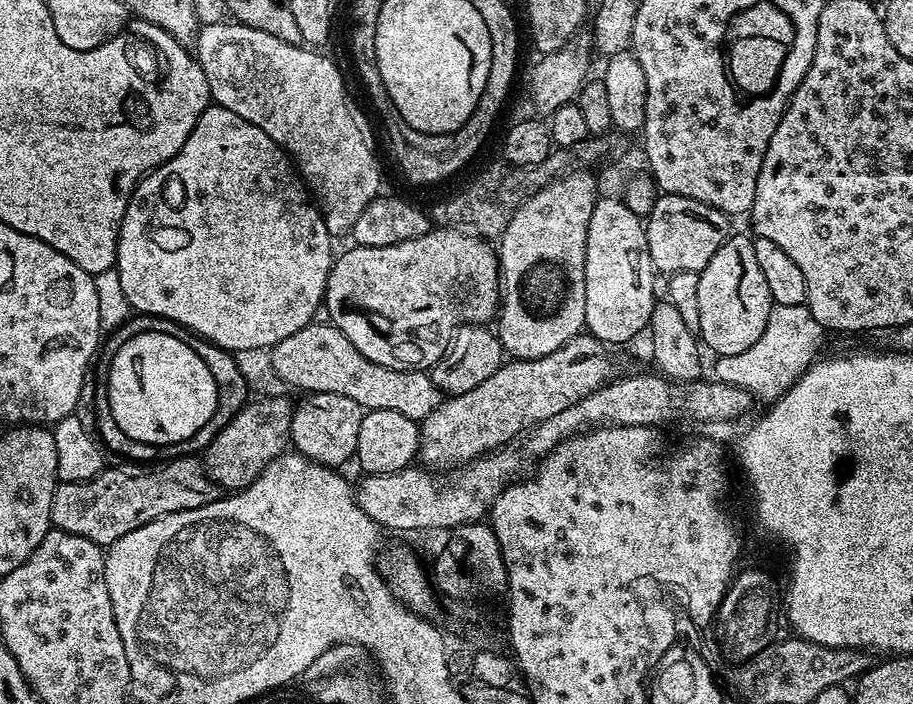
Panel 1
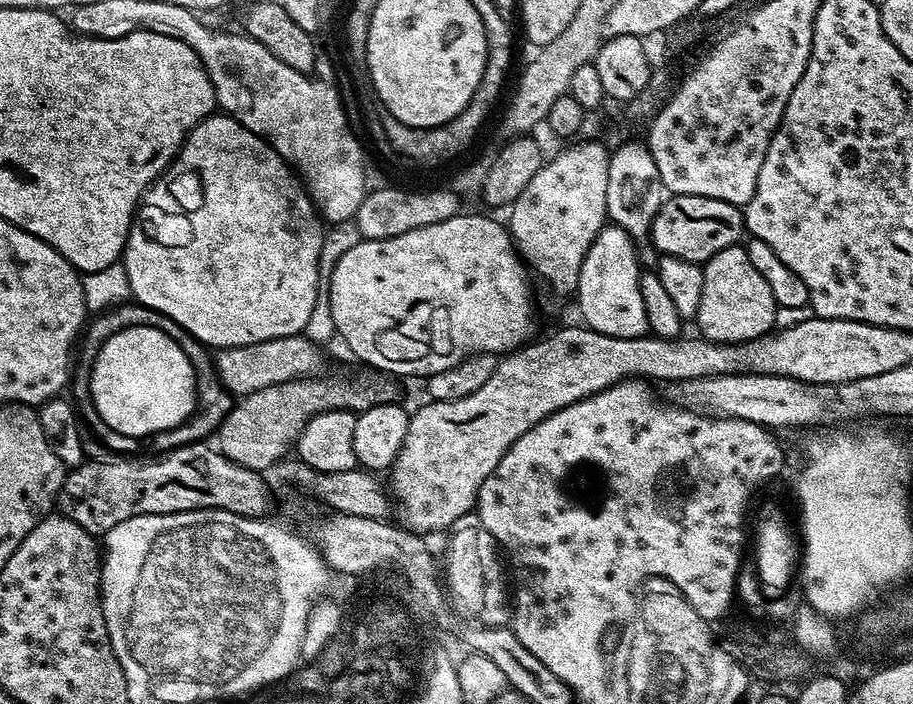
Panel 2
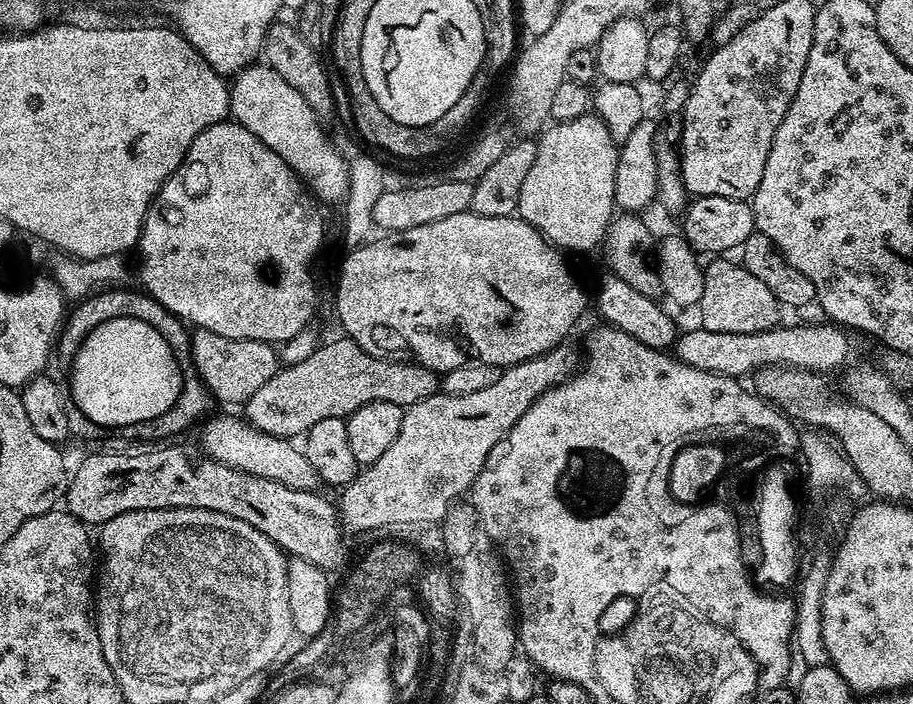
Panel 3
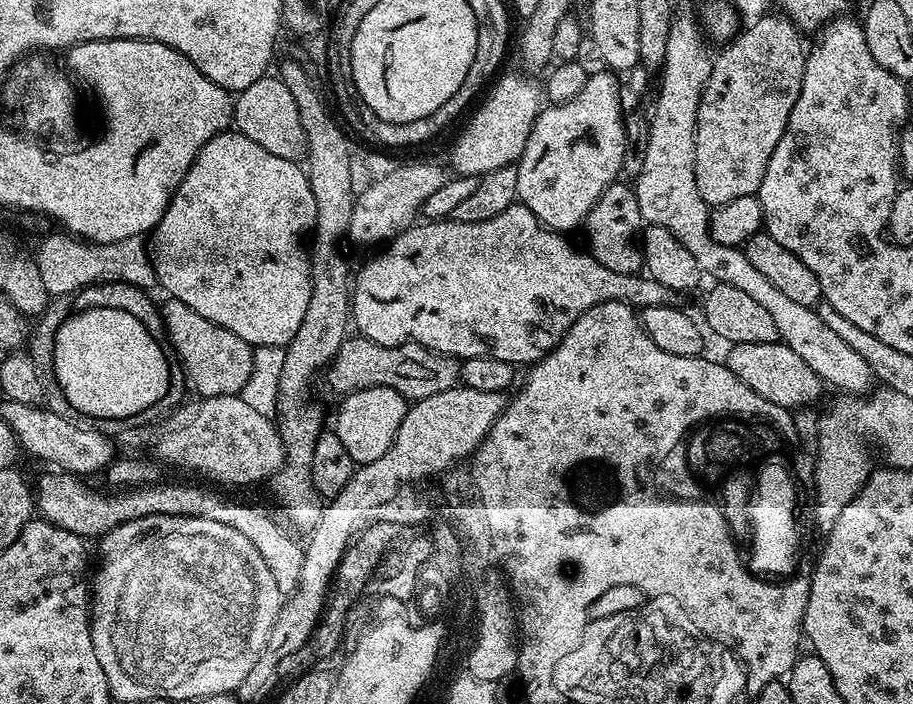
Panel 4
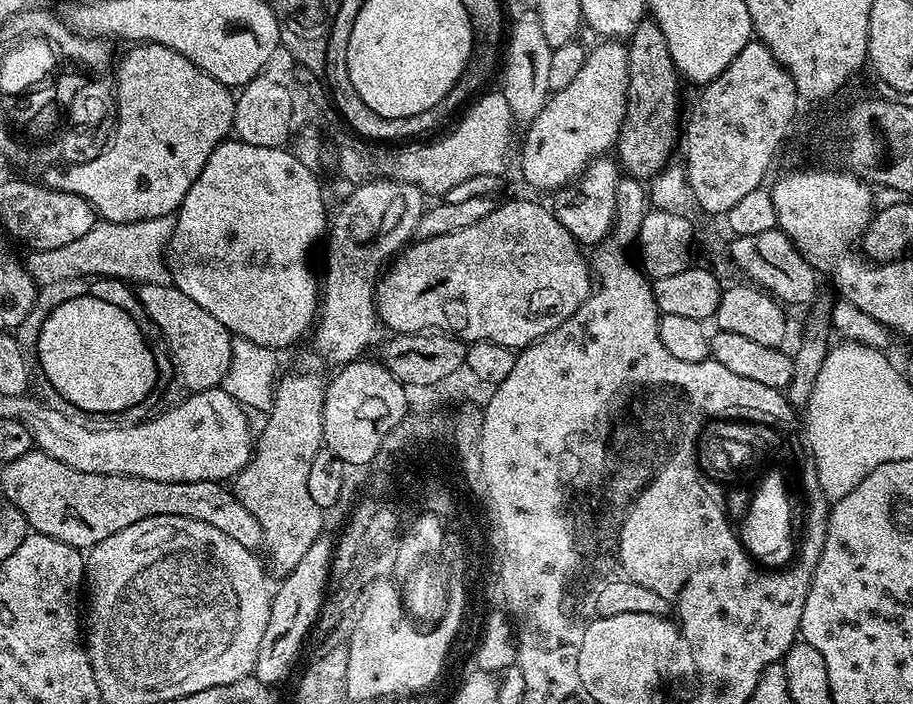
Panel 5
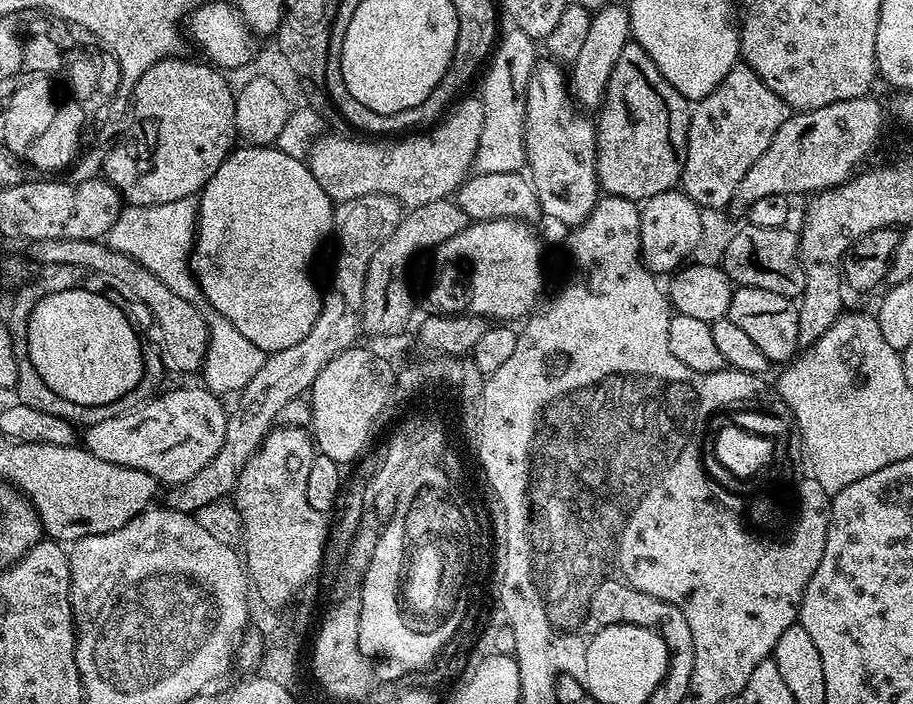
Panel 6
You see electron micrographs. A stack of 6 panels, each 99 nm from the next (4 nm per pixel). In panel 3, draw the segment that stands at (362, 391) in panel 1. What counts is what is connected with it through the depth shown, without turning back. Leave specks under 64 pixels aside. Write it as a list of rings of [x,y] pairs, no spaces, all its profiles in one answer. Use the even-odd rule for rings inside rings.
[[[196,328],[191,333],[194,366],[212,394],[213,401],[243,406],[261,386],[266,386],[270,378],[282,367],[282,361],[273,345],[261,340],[239,340],[222,338],[214,330]]]

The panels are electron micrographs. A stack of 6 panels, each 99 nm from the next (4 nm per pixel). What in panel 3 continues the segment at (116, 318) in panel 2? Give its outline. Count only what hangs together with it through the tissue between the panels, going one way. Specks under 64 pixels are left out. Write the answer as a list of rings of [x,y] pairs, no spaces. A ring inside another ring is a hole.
[[[108,286],[103,290],[97,290],[91,296],[85,296],[83,300],[73,307],[76,308],[73,312],[71,309],[65,315],[59,337],[54,345],[55,359],[57,361],[60,359],[60,362],[71,359],[76,355],[76,350],[86,338],[86,334],[90,334],[90,330],[94,330],[94,326],[98,326],[102,322],[110,322],[110,318],[146,322],[154,330],[158,330],[158,334],[162,338],[166,338],[168,350],[174,354],[177,373],[184,383],[184,389],[180,392],[178,402],[174,402],[170,413],[172,428],[176,432],[184,432],[187,428],[194,427],[196,423],[197,427],[209,415],[210,409],[208,407],[213,407],[214,401],[211,392],[209,392],[207,386],[202,382],[202,378],[194,366],[192,337],[189,329],[186,327],[185,321],[181,320],[179,316],[174,315],[170,310],[166,310],[166,306],[159,304],[147,292],[143,290],[135,292],[132,288],[124,287]]]

